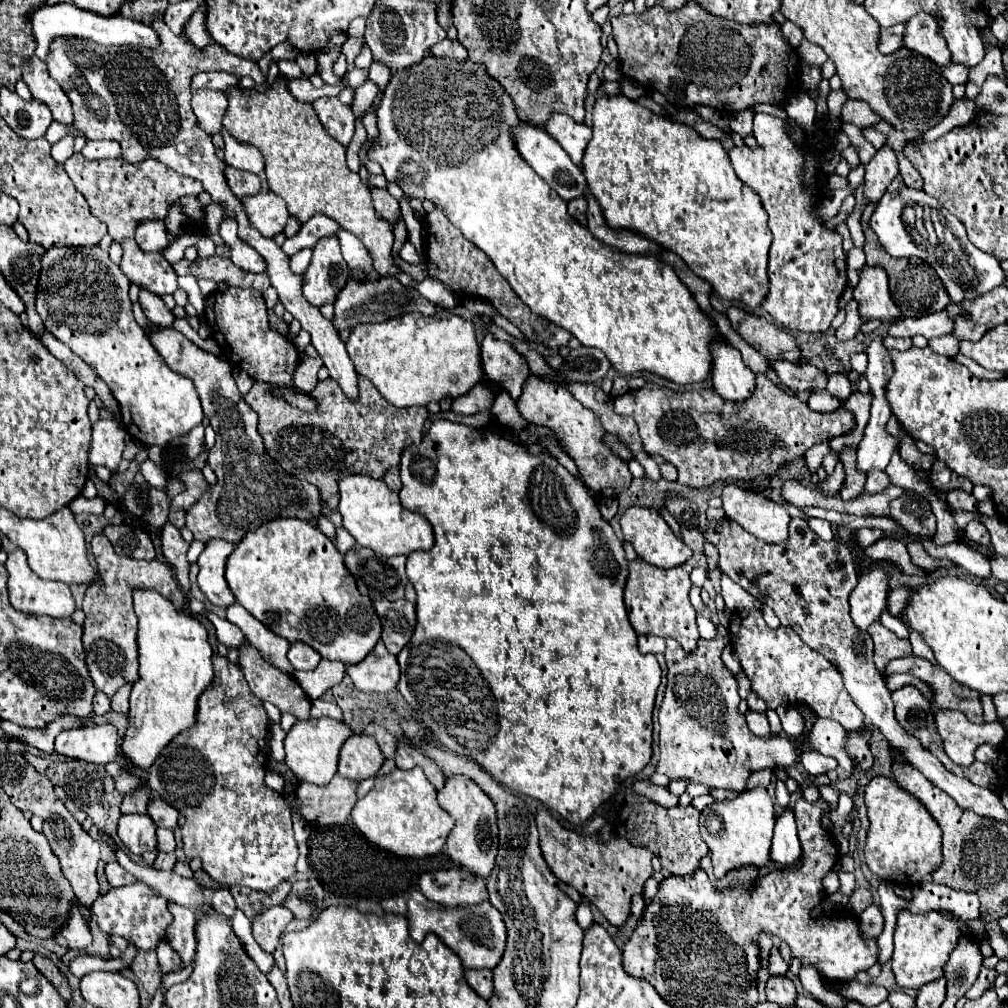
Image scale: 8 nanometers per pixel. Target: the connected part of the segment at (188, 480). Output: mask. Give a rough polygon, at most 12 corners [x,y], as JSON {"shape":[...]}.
{"shape":[[182,471],[186,491],[176,495],[176,507],[188,511],[208,489],[200,471]]}

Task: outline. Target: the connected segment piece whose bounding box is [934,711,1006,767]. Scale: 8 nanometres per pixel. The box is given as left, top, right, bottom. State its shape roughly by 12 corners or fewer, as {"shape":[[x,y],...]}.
{"shape":[[934,711],[946,755],[974,763],[978,745],[1000,745],[998,721],[970,723],[960,711]]}

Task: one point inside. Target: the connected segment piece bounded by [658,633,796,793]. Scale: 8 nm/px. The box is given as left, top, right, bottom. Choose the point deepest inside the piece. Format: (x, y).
(703, 737)

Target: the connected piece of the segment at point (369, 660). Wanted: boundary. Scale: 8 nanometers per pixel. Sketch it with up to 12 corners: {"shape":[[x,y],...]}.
{"shape":[[382,641],[346,675],[360,691],[396,689],[400,667]]}

